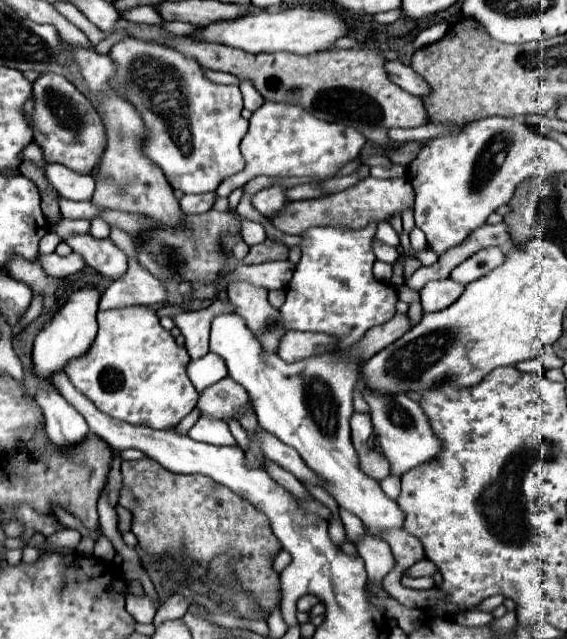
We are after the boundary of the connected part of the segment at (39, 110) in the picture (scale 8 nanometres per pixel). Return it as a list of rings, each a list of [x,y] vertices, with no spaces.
[[[55,73],[39,75],[33,83],[31,99],[23,105],[23,115],[29,121],[33,141],[41,147],[47,163],[59,163],[75,173],[91,175],[105,151],[107,137],[99,113],[73,83]]]

